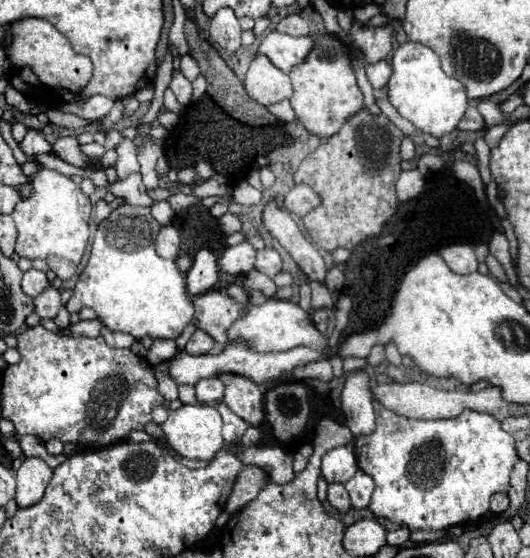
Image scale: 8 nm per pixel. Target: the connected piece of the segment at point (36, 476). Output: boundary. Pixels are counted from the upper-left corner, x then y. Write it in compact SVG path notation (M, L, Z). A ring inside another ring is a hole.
M40 457L24 459L16 473L16 503L18 507L30 507L38 503L50 483L52 469Z

